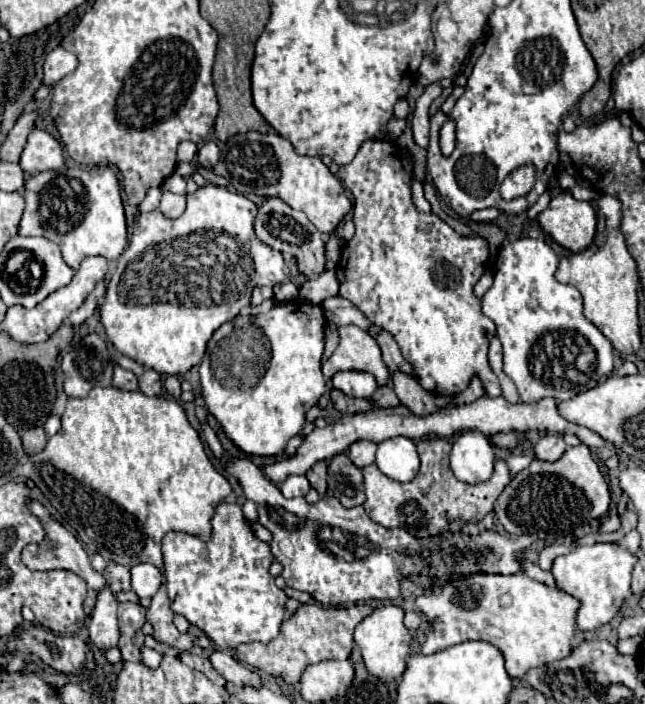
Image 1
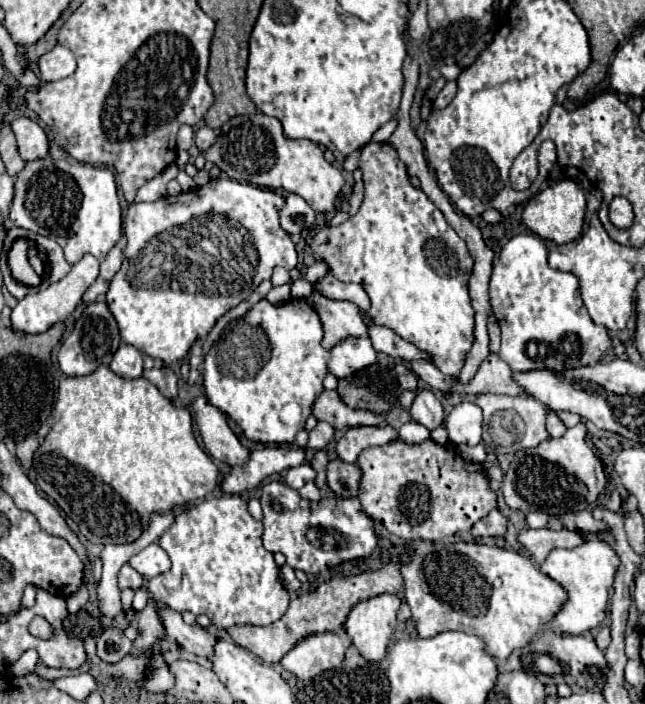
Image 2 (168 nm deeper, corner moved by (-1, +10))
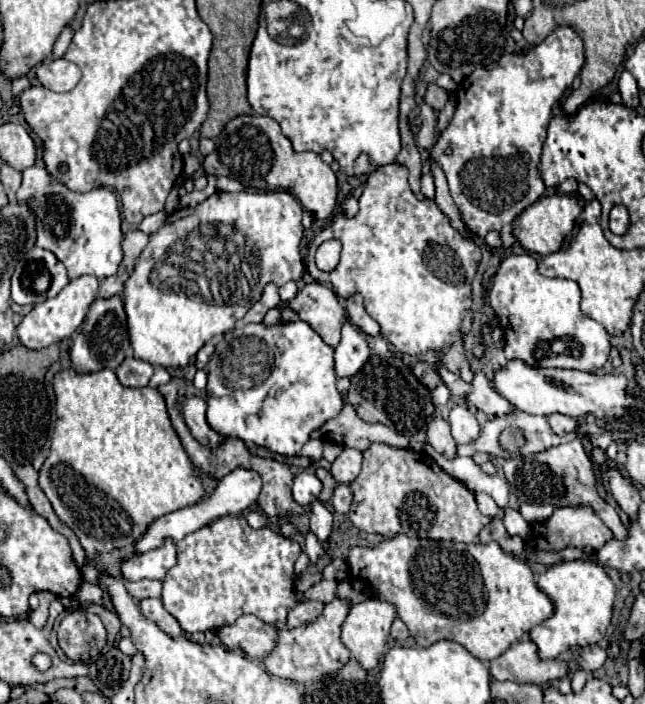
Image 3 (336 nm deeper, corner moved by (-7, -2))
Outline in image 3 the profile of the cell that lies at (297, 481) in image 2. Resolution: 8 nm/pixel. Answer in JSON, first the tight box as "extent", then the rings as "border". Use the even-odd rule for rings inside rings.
{"extent":[293,472,321,506],"border":[[[301,472],[293,480],[293,500],[301,506],[311,504],[319,498],[321,492],[321,480],[313,472]]]}

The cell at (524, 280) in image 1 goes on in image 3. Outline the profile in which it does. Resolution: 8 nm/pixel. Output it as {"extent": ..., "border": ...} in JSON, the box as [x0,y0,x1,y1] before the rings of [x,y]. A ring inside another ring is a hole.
{"extent":[489,254,609,372],"border":[[[531,254],[509,256],[501,262],[489,302],[499,318],[505,336],[507,360],[521,360],[531,368],[571,368],[581,372],[599,370],[609,358],[609,334],[601,324],[579,310],[581,290],[571,280],[545,278],[537,270],[537,260]],[[555,342],[563,342],[563,350],[555,352]]]}

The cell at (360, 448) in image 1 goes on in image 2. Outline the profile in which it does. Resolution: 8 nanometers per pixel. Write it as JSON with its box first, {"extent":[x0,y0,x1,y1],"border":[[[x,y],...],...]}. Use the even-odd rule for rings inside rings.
{"extent":[337,426,397,462],"border":[[[359,426],[359,428],[349,428],[339,440],[337,440],[337,458],[343,462],[355,462],[359,452],[369,448],[369,446],[381,446],[397,438],[397,430],[393,426],[383,426],[383,428],[369,428],[369,426]]]}

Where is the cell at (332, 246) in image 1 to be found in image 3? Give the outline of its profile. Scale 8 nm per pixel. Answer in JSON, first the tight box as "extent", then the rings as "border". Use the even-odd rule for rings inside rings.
{"extent":[291,284,349,348],"border":[[[307,284],[291,300],[291,308],[299,314],[301,320],[311,324],[311,328],[323,338],[325,344],[337,348],[341,340],[341,328],[345,322],[349,322],[349,318],[345,306],[327,284]]]}

